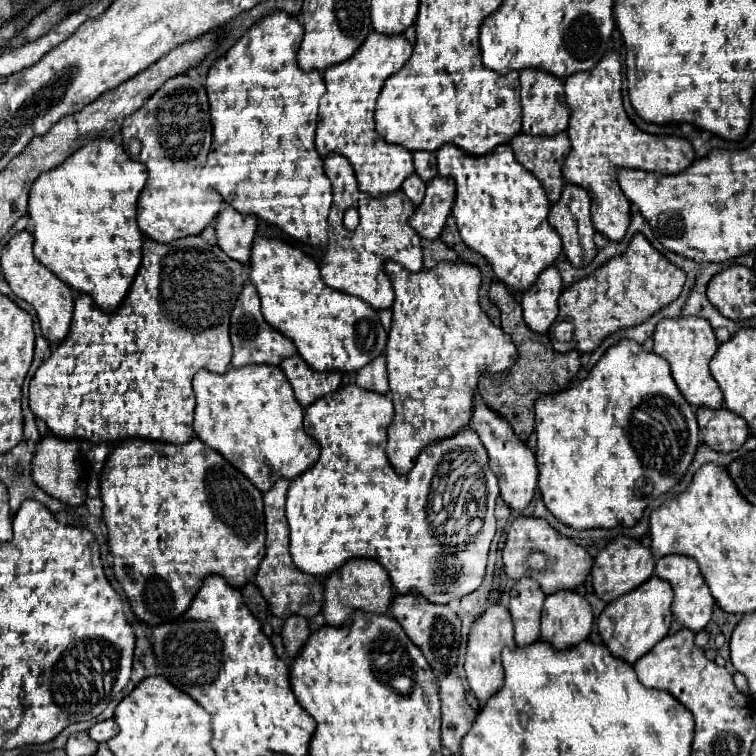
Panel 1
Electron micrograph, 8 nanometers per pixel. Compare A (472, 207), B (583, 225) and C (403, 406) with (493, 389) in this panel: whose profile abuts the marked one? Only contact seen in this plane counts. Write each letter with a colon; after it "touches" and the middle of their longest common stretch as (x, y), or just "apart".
A: touches (504, 283)
B: apart
C: touches (505, 370)

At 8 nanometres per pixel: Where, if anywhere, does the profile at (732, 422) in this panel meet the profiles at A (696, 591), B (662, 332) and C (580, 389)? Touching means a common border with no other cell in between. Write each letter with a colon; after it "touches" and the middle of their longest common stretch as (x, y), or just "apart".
A: apart
B: touches (709, 407)
C: touches (698, 425)

